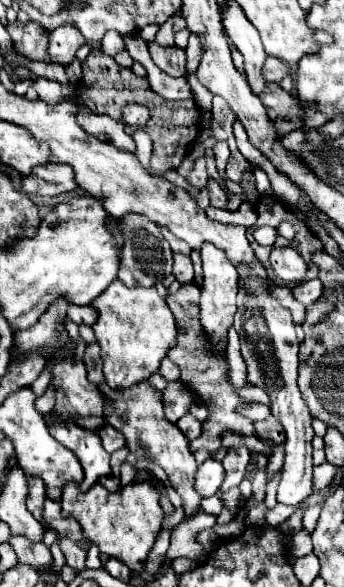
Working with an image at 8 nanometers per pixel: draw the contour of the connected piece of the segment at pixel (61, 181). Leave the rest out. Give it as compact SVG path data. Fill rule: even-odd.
M46 163L34 167L30 175L22 177L22 189L28 195L58 197L62 193L76 191L78 185L74 183L74 171L70 171L70 167Z

